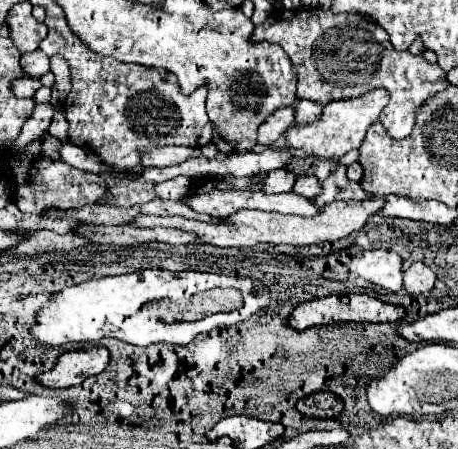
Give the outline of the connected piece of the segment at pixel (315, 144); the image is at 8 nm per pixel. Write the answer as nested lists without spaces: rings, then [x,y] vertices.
[[[373,89],[369,93],[363,93],[355,99],[341,99],[341,101],[331,101],[323,107],[321,117],[313,125],[293,125],[285,131],[287,147],[289,149],[299,149],[305,151],[305,155],[315,155],[315,157],[343,157],[351,149],[359,149],[361,143],[365,141],[367,129],[379,121],[379,113],[383,107],[389,103],[389,93],[385,89]]]

